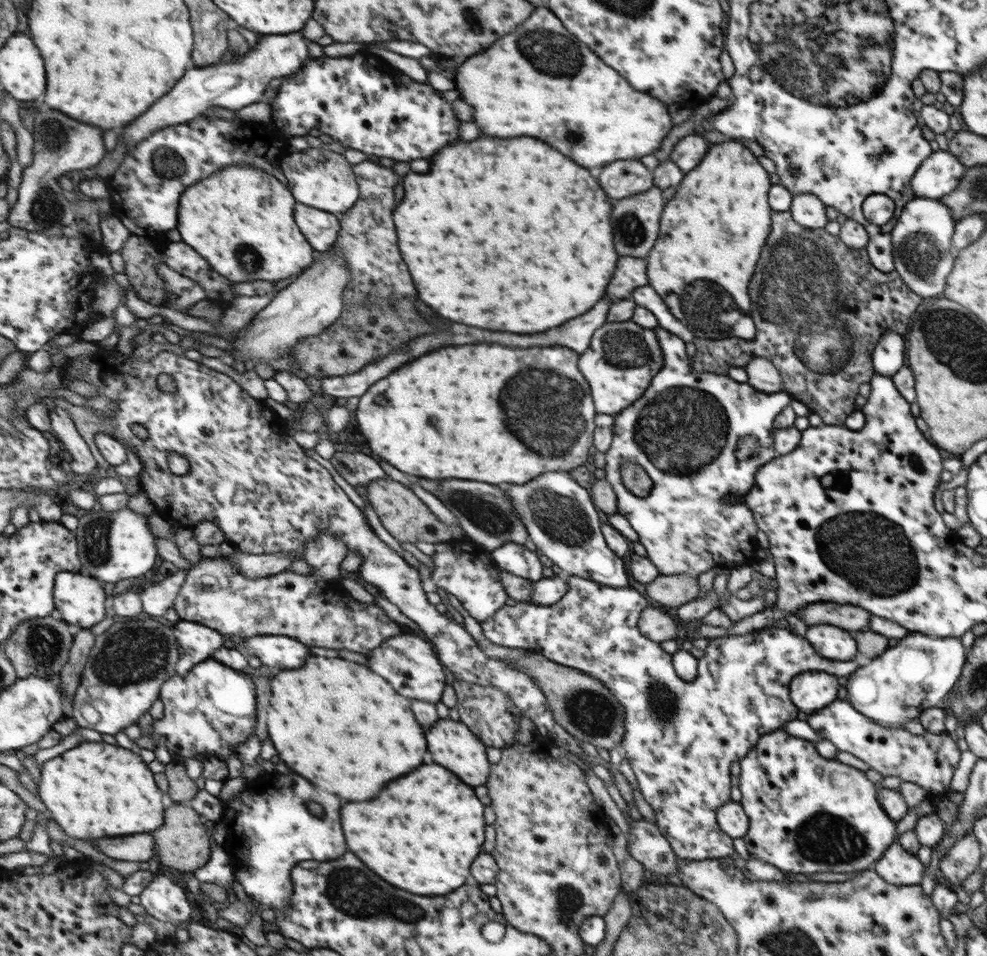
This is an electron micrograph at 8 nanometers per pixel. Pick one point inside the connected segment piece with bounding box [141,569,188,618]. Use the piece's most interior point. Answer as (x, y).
(157, 598)

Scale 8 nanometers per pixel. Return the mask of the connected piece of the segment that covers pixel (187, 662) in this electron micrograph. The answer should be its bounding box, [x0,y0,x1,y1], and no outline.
[176,620,225,678]

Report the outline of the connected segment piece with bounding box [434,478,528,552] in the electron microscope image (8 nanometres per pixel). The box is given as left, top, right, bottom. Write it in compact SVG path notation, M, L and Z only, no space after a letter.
M441 480L435 490L435 498L450 510L456 524L464 531L466 539L474 544L481 545L487 551L495 550L502 544L512 542L522 545L528 538L524 524L518 519L515 512L511 512L508 498L503 492L497 492L497 486L473 482L473 480Z

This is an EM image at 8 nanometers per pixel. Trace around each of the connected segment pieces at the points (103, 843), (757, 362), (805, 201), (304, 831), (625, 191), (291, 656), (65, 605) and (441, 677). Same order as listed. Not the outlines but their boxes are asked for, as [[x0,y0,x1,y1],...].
[[95,834,156,862],[743,358,782,393],[791,194,827,229],[216,773,347,910],[597,160,653,198],[239,635,311,668],[55,572,109,629],[367,627,445,702]]

